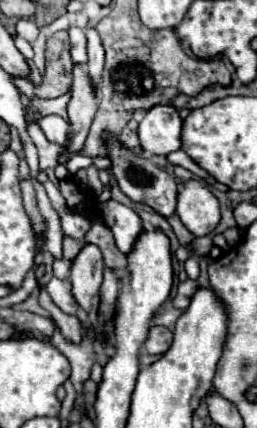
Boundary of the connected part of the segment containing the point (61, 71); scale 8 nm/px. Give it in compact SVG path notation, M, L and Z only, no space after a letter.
M58 31L46 41L46 73L40 85L34 87L34 97L58 97L70 91L70 37L66 31Z

